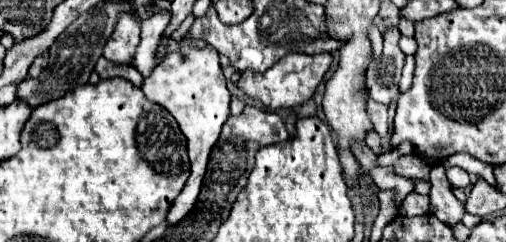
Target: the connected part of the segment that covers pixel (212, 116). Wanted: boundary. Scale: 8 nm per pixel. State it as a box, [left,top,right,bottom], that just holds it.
[142,44,230,224]

